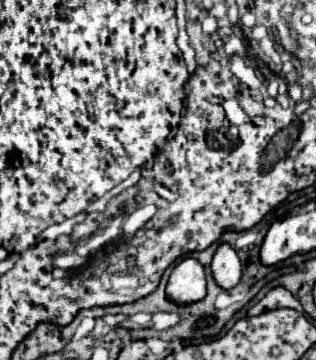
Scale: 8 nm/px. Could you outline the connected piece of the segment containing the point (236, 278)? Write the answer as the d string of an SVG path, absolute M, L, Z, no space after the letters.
M222 244L212 260L212 276L216 280L216 284L224 290L234 288L240 282L242 276L242 262L236 254L234 248L230 248L228 244Z

